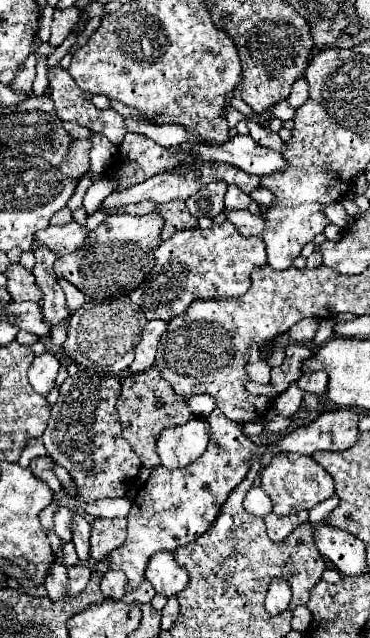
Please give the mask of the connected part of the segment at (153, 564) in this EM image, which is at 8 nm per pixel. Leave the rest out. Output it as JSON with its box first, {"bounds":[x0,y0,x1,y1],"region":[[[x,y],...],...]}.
{"bounds":[145,553,189,597],"region":[[[155,553],[147,565],[145,577],[155,587],[155,591],[163,593],[165,597],[177,595],[189,581],[187,571],[181,569],[173,553]]]}

